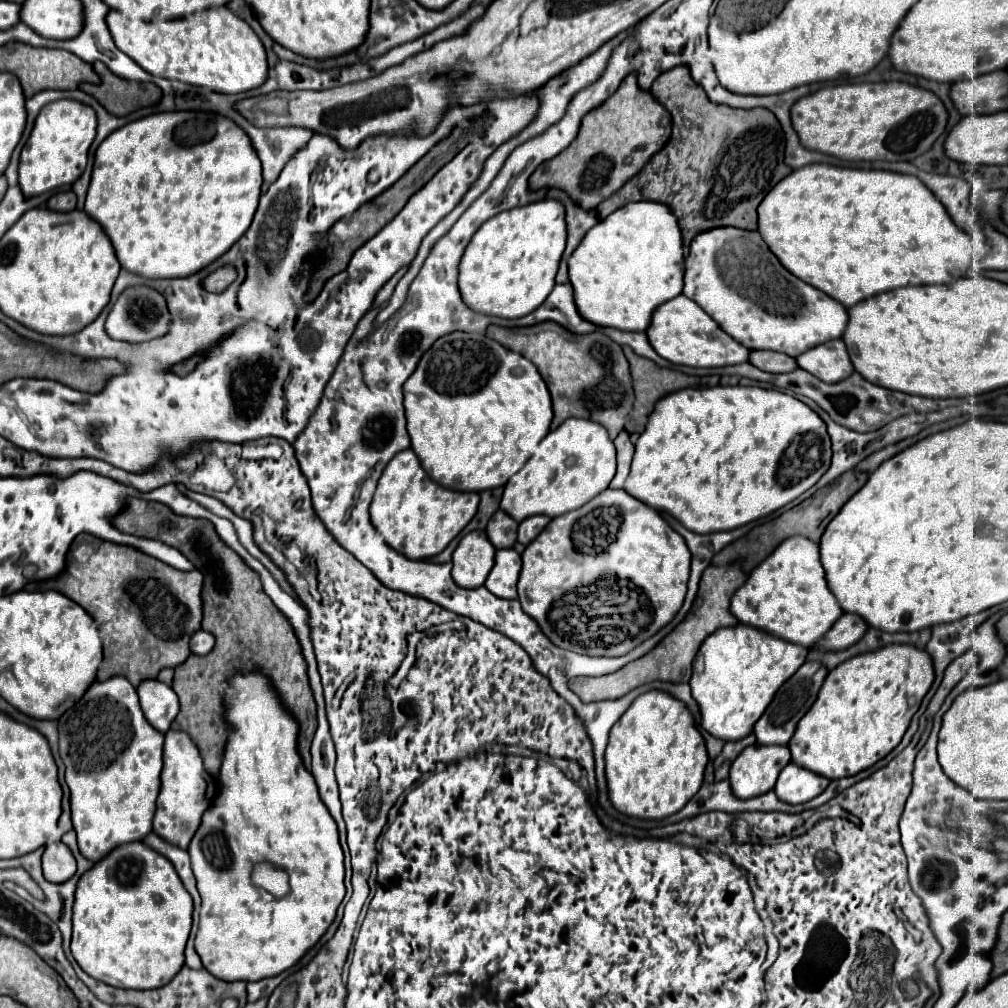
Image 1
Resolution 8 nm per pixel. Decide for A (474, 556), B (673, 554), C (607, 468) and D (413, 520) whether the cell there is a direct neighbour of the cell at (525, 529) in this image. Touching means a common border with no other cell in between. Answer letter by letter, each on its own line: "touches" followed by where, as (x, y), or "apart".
A: apart
B: touches (540, 532)
C: touches (539, 514)
D: apart

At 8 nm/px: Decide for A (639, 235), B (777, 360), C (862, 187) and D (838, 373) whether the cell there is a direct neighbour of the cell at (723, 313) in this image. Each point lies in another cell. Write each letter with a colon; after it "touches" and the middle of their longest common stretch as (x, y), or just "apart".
A: touches (683, 276)
B: touches (776, 351)
C: touches (798, 276)
D: touches (817, 345)

